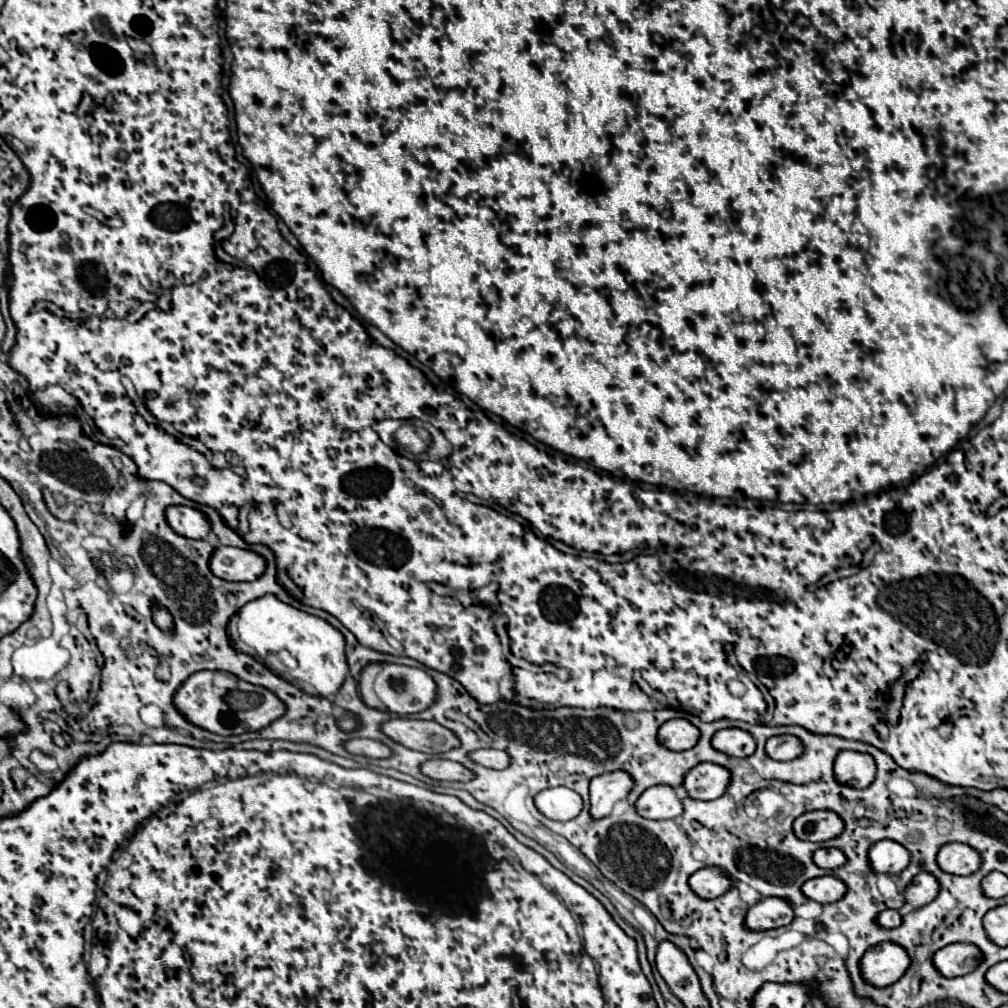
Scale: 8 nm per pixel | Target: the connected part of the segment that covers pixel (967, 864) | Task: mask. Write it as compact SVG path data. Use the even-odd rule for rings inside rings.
M947 843L939 849L937 863L945 873L971 875L981 867L981 857L965 843Z

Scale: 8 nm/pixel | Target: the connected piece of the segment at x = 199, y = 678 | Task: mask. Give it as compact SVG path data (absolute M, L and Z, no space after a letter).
M199 671L199 673L191 675L175 691L173 703L175 703L175 709L189 723L193 723L193 725L197 725L201 729L207 729L211 733L217 733L217 735L241 735L243 731L257 731L257 729L267 727L269 723L273 723L277 717L281 717L285 713L285 705L271 691L267 691L265 687L245 683L245 681L237 679L235 675L223 673L223 671L217 671L217 673L215 671Z

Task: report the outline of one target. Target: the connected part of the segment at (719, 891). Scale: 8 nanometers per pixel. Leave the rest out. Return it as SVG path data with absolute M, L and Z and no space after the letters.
M717 867L699 869L689 877L691 891L695 895L699 895L701 899L715 899L715 897L723 895L731 885L733 885L733 881L725 875L721 875L721 871Z

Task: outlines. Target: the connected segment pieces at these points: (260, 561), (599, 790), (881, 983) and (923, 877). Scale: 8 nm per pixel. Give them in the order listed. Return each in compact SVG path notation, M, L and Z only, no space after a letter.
M217 547L211 553L211 573L223 581L253 581L265 571L265 559L237 547Z
M613 771L591 779L589 783L589 801L591 801L591 817L601 819L607 817L613 805L627 797L633 787L633 779L625 771Z
M879 943L865 951L859 961L861 977L873 987L887 987L903 977L909 967L909 955L895 943Z
M919 873L913 877L913 881L905 889L905 903L913 905L915 909L931 903L939 893L939 883L931 873Z

